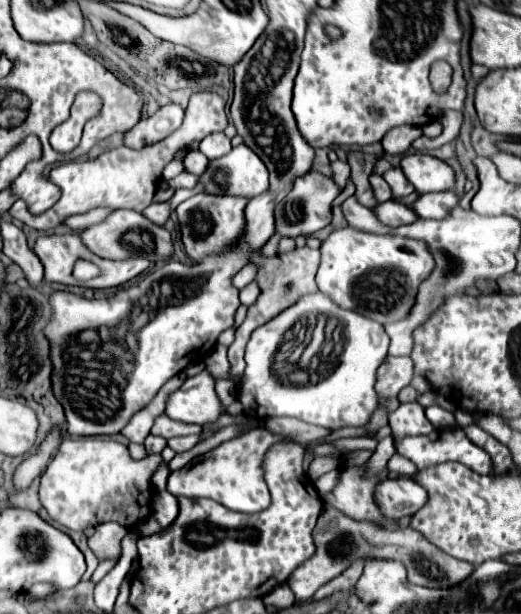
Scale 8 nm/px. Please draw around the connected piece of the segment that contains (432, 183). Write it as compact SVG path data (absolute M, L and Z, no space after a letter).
M414 153L404 155L400 161L400 169L404 171L406 179L416 187L418 193L428 191L448 191L454 187L454 171L444 161L426 155Z

